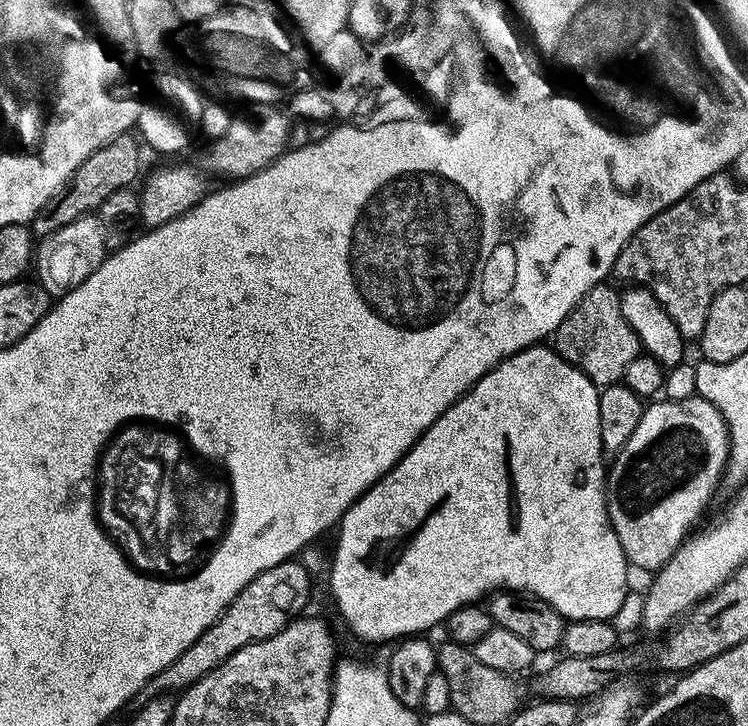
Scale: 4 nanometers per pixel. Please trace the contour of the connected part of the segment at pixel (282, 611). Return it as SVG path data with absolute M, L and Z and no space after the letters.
M296 558L284 560L278 566L258 574L228 603L228 609L189 648L178 654L173 664L166 666L166 670L159 672L145 686L143 695L151 698L157 694L172 694L189 688L207 672L226 662L226 658L230 658L230 654L242 646L270 638L290 621L297 619L307 609L304 607L312 596L312 576L298 561Z

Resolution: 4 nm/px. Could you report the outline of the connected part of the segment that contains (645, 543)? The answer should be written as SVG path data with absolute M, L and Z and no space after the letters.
M698 394L688 400L666 400L657 399L649 403L642 414L642 422L634 426L634 434L630 434L630 442L622 446L622 450L611 457L610 463L606 468L606 495L608 497L608 517L614 526L614 534L618 534L618 542L622 546L625 558L628 559L629 565L633 569L641 568L647 574L655 573L663 568L664 564L680 548L681 541L676 540L676 512L700 512L712 500L712 495L719 489L722 484L724 468L728 464L728 427L722 418L722 414L713 404L706 402Z

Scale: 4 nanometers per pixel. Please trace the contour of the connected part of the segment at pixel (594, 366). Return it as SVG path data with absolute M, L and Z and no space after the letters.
M605 282L590 289L554 333L554 351L566 363L584 372L586 378L590 378L597 386L621 383L626 374L626 366L630 366L630 362L634 362L634 358L642 352L638 334L634 334L630 322L622 318L620 292L610 285Z

